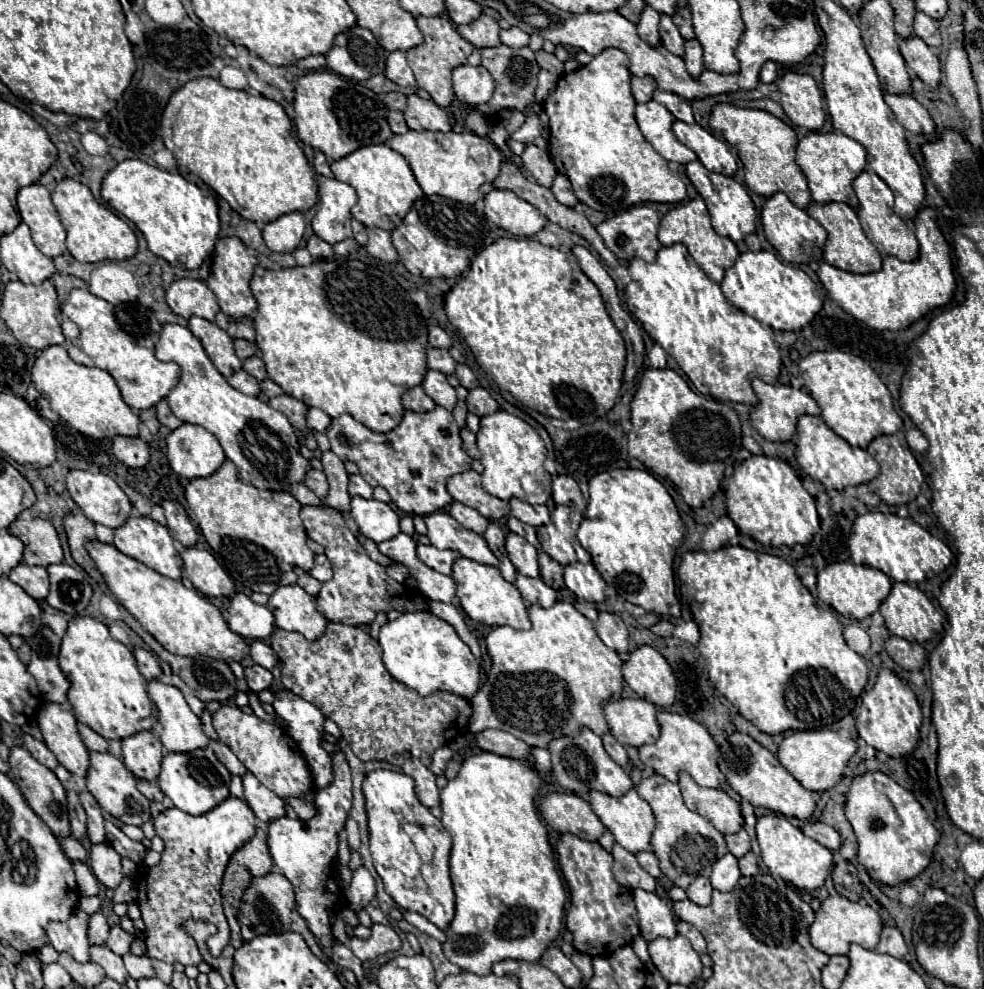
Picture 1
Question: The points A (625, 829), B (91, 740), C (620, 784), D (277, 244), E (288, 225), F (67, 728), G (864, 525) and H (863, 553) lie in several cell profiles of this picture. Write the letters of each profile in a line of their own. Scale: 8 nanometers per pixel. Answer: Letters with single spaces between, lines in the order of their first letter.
A
B
C
D E
F
G H

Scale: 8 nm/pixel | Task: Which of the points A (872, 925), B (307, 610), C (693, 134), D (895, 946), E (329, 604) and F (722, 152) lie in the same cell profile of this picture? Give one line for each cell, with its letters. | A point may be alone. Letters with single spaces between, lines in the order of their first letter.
A
B
C F
D
E

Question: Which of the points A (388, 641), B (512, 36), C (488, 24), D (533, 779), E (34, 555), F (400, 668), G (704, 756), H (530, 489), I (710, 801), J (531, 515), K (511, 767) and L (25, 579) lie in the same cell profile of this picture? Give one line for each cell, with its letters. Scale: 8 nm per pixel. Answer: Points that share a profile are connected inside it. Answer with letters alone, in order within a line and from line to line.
A F
B
C
D K
E
G
H
I
J
L

